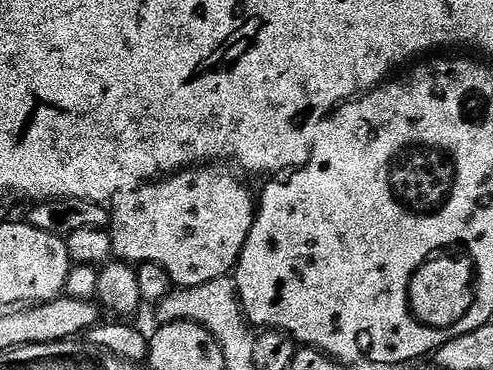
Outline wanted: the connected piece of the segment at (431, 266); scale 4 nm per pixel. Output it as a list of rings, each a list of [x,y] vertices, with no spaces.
[[[437,254],[428,257],[409,280],[409,309],[416,321],[437,329],[450,329],[473,303],[475,270],[472,261],[461,256]]]

